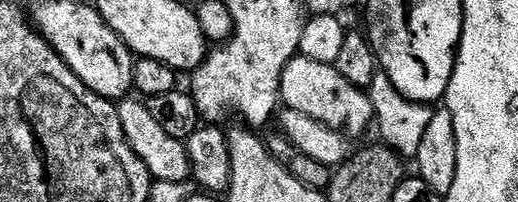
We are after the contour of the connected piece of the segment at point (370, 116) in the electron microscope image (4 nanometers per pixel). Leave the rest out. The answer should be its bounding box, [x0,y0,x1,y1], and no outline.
[282,55,376,134]

